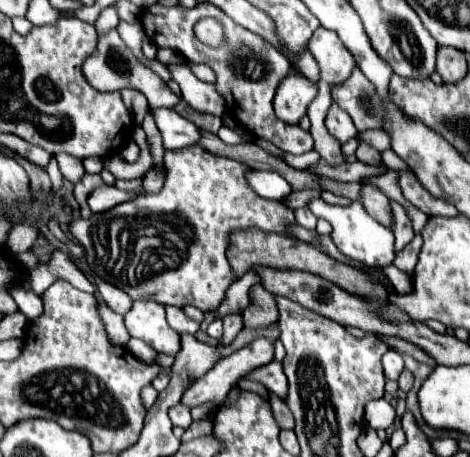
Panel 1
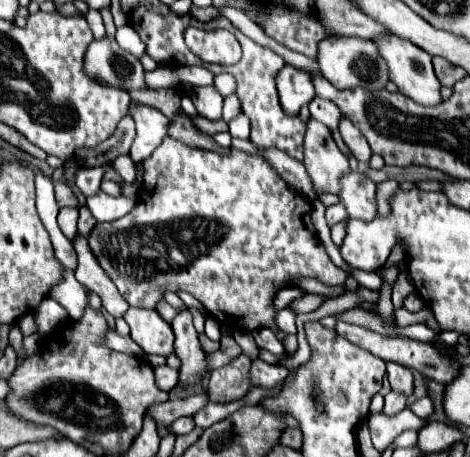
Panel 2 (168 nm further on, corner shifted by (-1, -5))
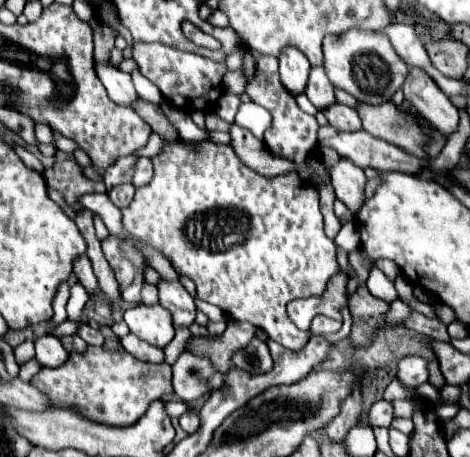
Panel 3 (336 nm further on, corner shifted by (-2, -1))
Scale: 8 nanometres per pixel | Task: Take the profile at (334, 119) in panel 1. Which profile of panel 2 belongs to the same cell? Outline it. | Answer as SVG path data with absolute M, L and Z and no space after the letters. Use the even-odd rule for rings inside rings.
M315 96L315 98L309 102L309 112L311 112L311 116L313 116L315 120L323 122L327 128L337 130L341 110L339 110L331 100L325 100L325 98Z

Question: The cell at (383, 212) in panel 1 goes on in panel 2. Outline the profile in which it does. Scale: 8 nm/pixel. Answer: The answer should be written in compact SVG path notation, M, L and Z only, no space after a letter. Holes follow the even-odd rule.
M347 172L341 178L341 202L347 208L347 216L355 220L373 220L377 216L375 202L375 182L367 178L363 172Z

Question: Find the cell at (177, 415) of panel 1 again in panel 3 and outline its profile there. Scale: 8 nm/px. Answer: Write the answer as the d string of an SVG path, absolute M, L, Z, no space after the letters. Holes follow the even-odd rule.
M194 412L182 414L182 416L180 416L180 426L182 426L184 432L192 434L192 432L198 428L198 414L194 414Z

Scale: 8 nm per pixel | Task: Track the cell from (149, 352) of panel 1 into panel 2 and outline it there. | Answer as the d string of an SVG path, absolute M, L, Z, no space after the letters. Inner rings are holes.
M165 364L165 366L155 368L155 378L157 378L159 388L163 388L165 392L171 392L171 390L179 384L179 370L169 368L169 366Z

